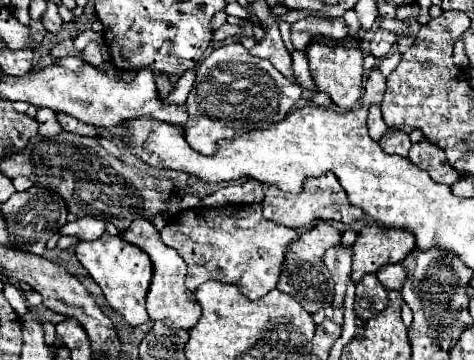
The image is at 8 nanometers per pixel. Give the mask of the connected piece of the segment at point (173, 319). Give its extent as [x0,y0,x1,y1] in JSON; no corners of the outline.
[125,219,201,331]

